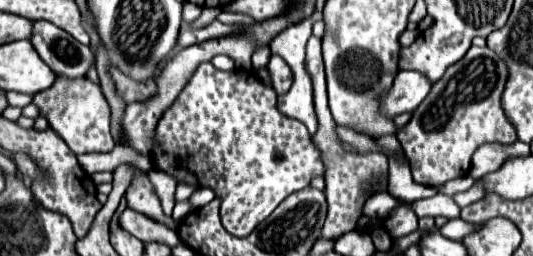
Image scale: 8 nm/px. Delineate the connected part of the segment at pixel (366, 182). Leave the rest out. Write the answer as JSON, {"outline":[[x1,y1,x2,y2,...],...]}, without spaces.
{"outline":[[311,36,307,42,307,58,305,58,305,70,309,72,311,80,313,80,313,98,315,98,315,112,317,112,317,120,319,120,319,128,313,134,313,142,315,146,321,150,323,154,323,162,325,162,325,196,327,196,327,204,329,204,329,214,325,220,325,226,321,230,321,238,323,240,339,240,341,236,345,236,347,232,357,230,357,222,363,216,363,204,377,192,383,192,387,188,381,188,381,184,375,184,379,180,389,180,389,160,383,154,371,154,371,156,359,156,353,152,343,150,341,140,337,136,337,124,329,112,329,104,327,104,327,86,325,86,325,72,323,72,323,58,321,58,321,40]]}

